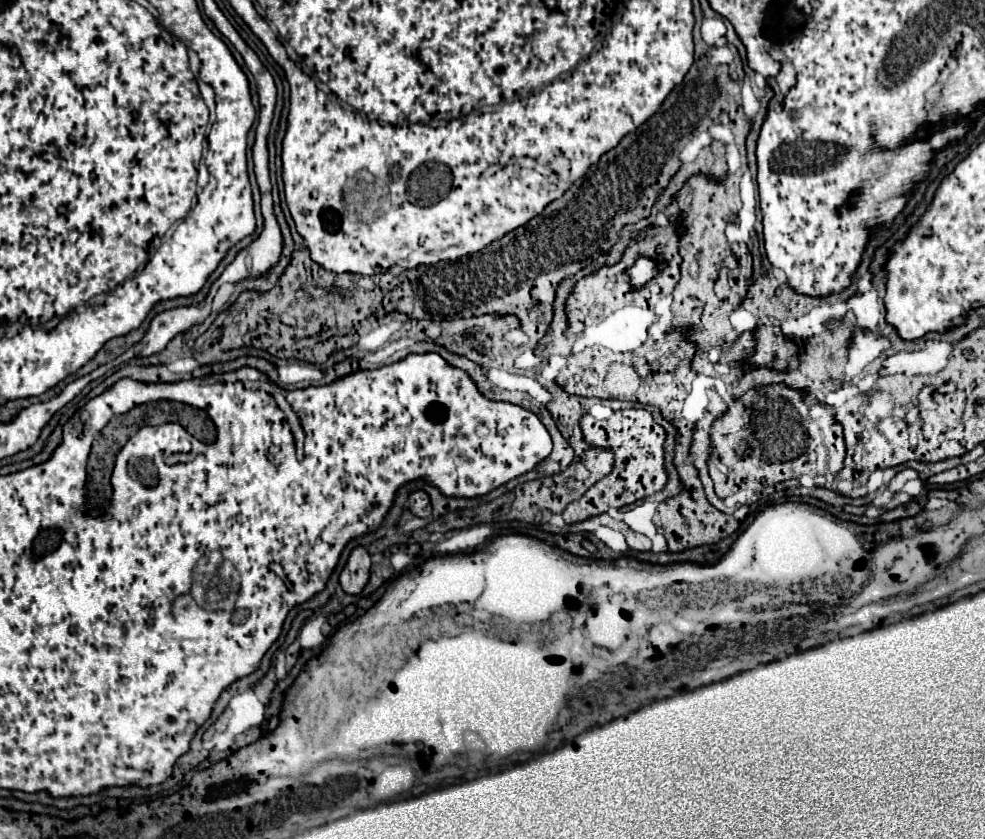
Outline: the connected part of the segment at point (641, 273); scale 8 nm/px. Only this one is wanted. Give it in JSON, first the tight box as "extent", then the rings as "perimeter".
{"extent":[628,257,658,289],"perimeter":[[[640,257],[640,259],[634,263],[634,267],[628,271],[630,283],[632,283],[636,289],[640,289],[648,279],[652,279],[652,275],[656,275],[656,267],[658,267],[658,261]]]}

